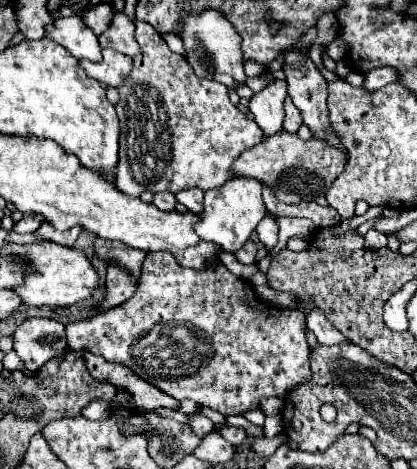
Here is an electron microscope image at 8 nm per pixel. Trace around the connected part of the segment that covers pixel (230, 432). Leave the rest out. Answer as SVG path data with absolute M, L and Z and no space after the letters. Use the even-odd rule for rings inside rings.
M221 427L219 433L221 433L231 445L241 445L243 439L245 439L245 435L247 435L245 429L241 429L241 427Z

